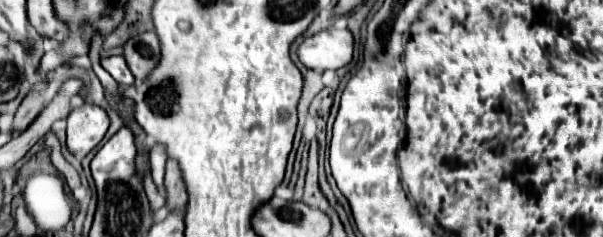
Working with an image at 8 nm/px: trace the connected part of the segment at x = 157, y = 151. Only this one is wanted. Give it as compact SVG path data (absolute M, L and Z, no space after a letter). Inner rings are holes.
M154 146L150 152L150 168L152 168L152 178L158 188L162 188L164 180L164 164L166 164L166 152L162 146Z

